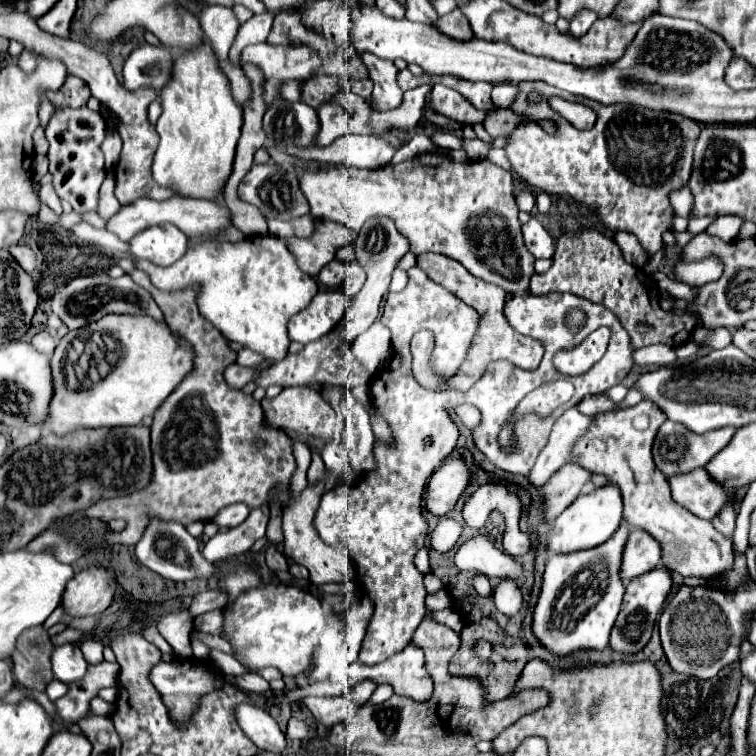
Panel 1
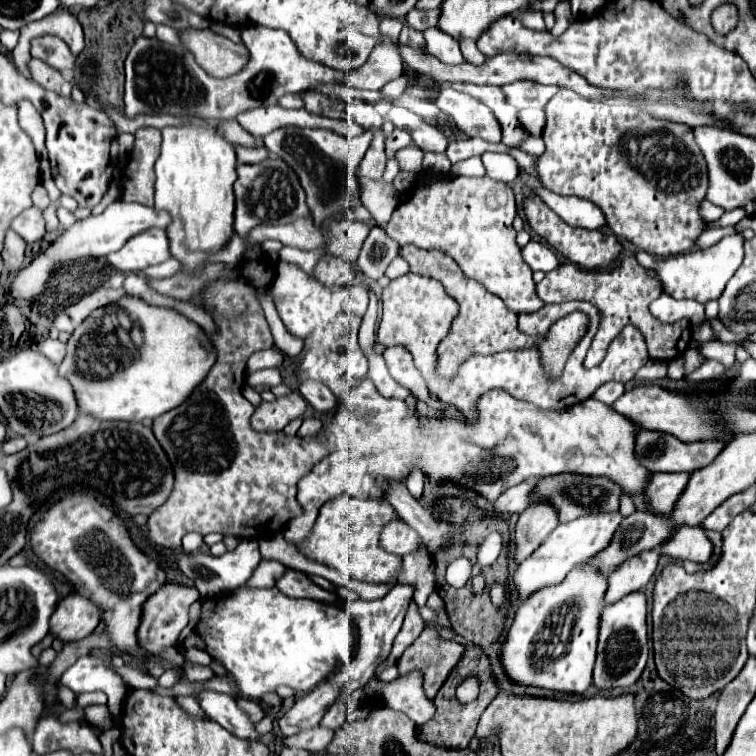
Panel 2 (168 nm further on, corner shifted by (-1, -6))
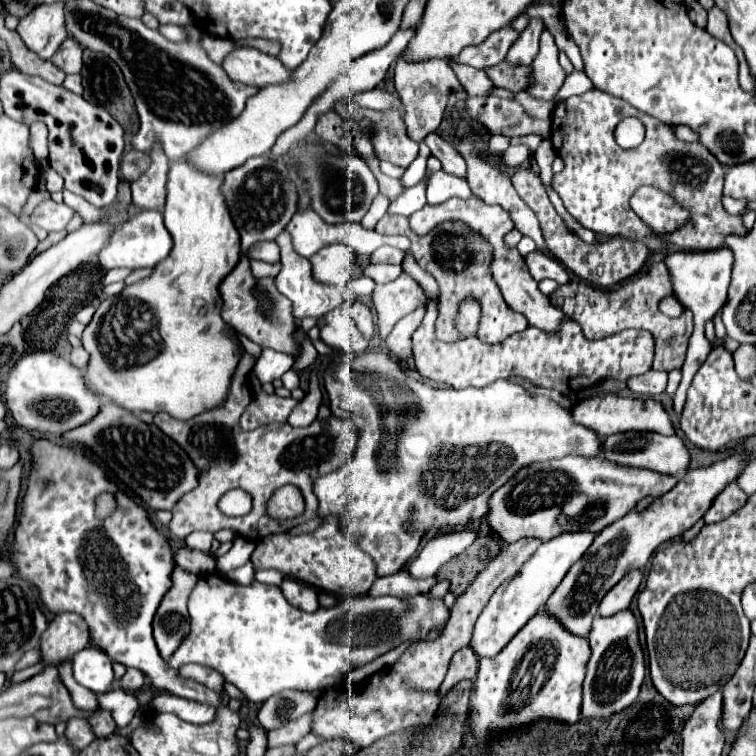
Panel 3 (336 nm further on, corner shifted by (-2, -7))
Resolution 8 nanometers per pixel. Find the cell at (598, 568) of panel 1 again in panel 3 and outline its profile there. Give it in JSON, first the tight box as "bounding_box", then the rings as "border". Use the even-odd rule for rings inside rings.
{"bounding_box":[469,609,591,739],"border":[[[539,609],[503,651],[479,661],[469,709],[473,717],[471,725],[479,737],[485,739],[487,729],[525,725],[539,717],[553,717],[565,723],[579,721],[589,657],[591,649],[587,637],[569,633],[555,615]]]}

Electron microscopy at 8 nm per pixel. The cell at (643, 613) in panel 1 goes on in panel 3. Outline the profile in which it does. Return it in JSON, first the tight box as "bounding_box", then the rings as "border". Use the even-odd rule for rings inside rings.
{"bounding_box":[583,609,645,717],"border":[[[623,609],[611,617],[595,617],[589,631],[591,659],[587,663],[587,677],[583,683],[583,707],[585,717],[611,715],[629,707],[641,689],[645,677],[643,649],[639,643],[639,623],[631,609]]]}

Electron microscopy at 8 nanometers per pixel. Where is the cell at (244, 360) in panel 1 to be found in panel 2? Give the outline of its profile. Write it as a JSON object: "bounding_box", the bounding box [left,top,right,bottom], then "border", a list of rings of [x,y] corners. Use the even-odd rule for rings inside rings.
{"bounding_box":[248,368,282,386],"border":[[[268,368],[268,370],[258,370],[248,374],[248,384],[250,386],[258,386],[258,384],[266,384],[266,386],[278,386],[282,384],[282,374],[278,368]]]}

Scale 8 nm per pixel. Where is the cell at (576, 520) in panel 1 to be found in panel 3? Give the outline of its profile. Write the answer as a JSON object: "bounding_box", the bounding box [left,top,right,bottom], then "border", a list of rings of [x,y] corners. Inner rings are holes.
{"bounding_box":[469,531,599,657],"border":[[[573,531],[573,533],[563,533],[563,535],[557,535],[555,539],[545,541],[529,557],[529,561],[525,561],[521,571],[515,577],[507,579],[485,605],[483,613],[479,615],[479,619],[475,623],[475,631],[473,631],[473,637],[469,643],[473,647],[473,651],[481,657],[499,653],[511,641],[511,637],[531,619],[531,615],[535,615],[535,611],[547,603],[547,599],[555,591],[555,587],[567,575],[569,567],[585,555],[585,551],[591,547],[591,543],[595,541],[597,535],[599,533],[591,533],[591,531]]]}

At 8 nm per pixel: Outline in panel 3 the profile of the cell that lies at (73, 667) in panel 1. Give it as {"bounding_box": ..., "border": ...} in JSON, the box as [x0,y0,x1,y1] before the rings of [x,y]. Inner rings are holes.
{"bounding_box":[71,647,115,693],"border":[[[85,647],[71,661],[73,677],[79,685],[91,689],[93,693],[105,693],[111,689],[115,675],[111,669],[111,659],[105,651],[97,647]]]}

